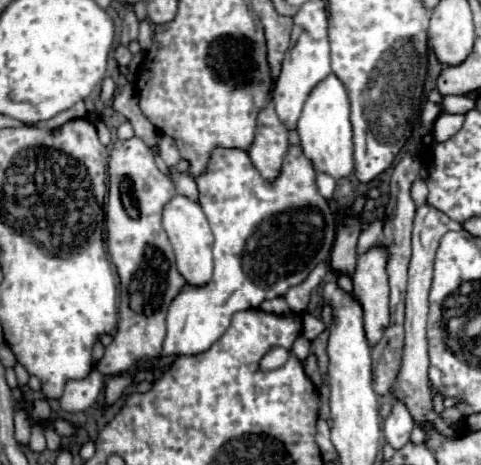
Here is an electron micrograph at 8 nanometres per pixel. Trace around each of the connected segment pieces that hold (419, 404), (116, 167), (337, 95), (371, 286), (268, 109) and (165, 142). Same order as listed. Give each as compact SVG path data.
M423 204L417 208L415 224L413 224L413 238L411 238L411 262L409 262L409 278L407 278L407 296L405 296L405 348L403 348L403 362L401 370L397 376L397 382L393 386L393 394L397 396L399 402L403 402L413 416L415 422L431 422L435 430L441 434L455 438L453 426L449 426L435 410L433 410L433 396L429 388L429 378L427 378L427 368L429 368L429 356L427 356L427 314L429 314L429 290L431 290L431 280L433 280L433 258L437 252L437 242L441 236L453 228L463 228L459 222L453 222L447 214L439 212L437 208Z
M133 136L129 140L117 140L109 156L109 196L107 196L107 250L117 266L121 278L121 304L119 304L119 326L113 342L105 348L105 356L97 362L97 370L105 376L117 376L131 370L137 360L157 358L165 340L165 316L171 300L185 286L183 276L175 266L173 248L161 226L161 214L165 204L175 196L173 182L157 168L149 146Z
M331 74L321 80L309 94L301 118L297 122L301 138L301 150L311 160L315 172L325 172L335 180L345 178L353 172L353 132L349 122L349 100L343 82Z
M381 244L373 246L369 252L359 256L357 270L353 274L353 296L363 308L363 328L369 346L375 346L385 328L389 326L389 280L385 278L385 262L389 260L389 254L385 254L385 248Z
M269 102L257 118L257 134L249 150L249 158L253 166L259 170L261 178L271 182L279 176L285 152L289 148L287 136L289 132L285 130L285 126L281 126L273 110L273 102Z
M161 138L161 146L159 146L159 154L161 154L161 158L163 158L163 162L169 166L169 168L175 168L177 166L177 162L181 160L181 156L179 156L179 150L177 150L177 146L173 144L173 140L171 138Z

